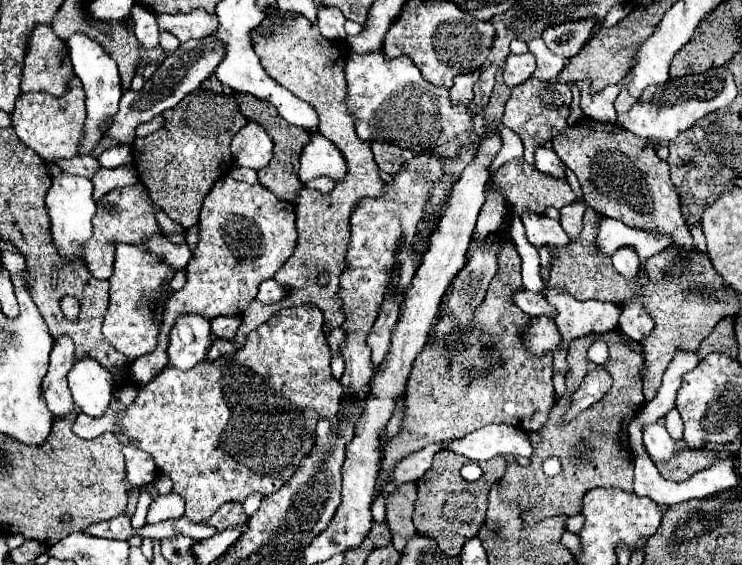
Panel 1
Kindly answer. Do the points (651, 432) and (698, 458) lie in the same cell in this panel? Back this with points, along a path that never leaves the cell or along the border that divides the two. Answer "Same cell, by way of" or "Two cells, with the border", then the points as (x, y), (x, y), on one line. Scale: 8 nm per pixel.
Two cells, with the border (656, 464), (668, 463), (678, 452), (686, 451), (688, 448)

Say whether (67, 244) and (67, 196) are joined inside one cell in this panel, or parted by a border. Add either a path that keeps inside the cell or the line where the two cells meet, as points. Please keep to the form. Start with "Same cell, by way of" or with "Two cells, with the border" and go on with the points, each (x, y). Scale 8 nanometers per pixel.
Same cell, by way of (69, 220)

